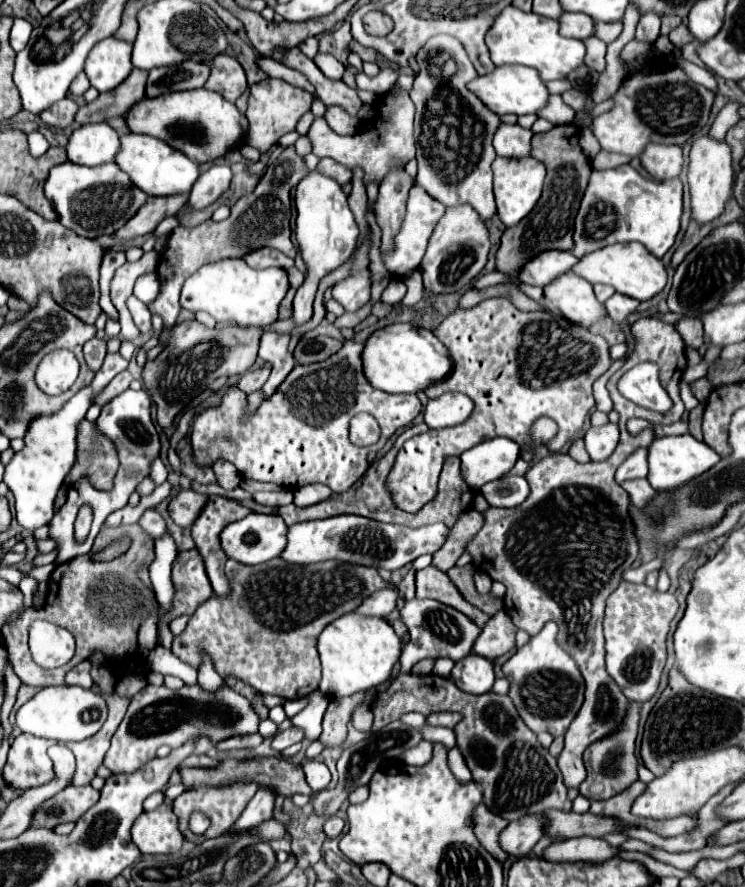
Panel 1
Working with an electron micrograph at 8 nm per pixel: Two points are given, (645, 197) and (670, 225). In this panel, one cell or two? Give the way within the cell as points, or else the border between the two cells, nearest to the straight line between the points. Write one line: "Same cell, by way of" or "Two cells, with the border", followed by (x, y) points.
Same cell, by way of (645, 213), (669, 225)

